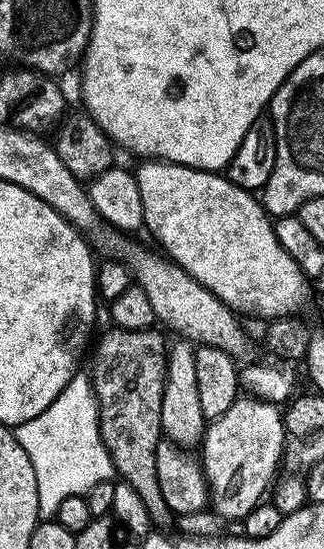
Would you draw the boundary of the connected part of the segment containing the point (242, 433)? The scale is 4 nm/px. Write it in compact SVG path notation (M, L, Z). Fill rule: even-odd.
M253 395L239 396L232 409L207 428L205 440L200 445L200 460L206 471L206 482L210 485L212 509L226 521L245 522L246 517L252 515L252 511L256 511L256 507L267 500L268 492L275 484L278 464L281 461L283 464L284 454L288 449L286 441L288 442L286 422L279 406L260 401Z

